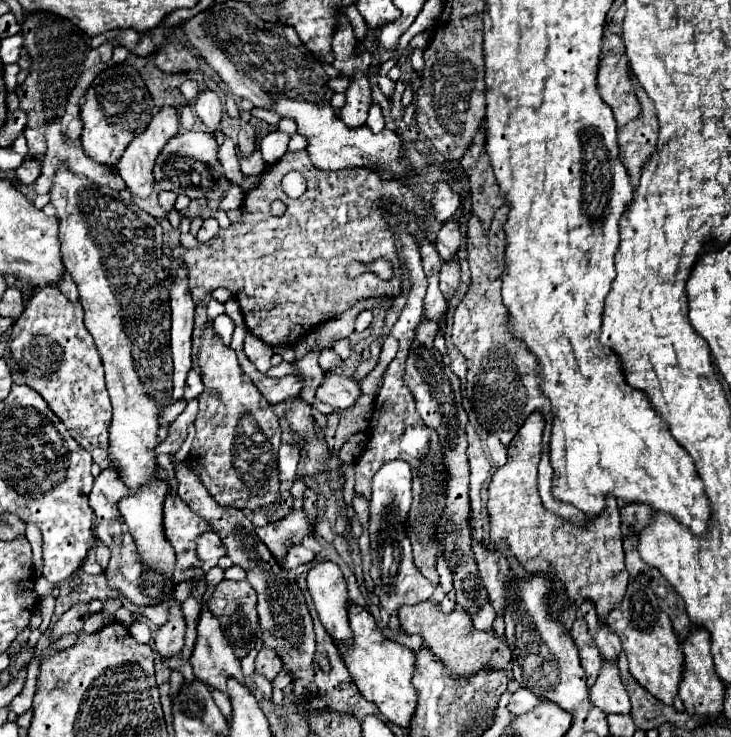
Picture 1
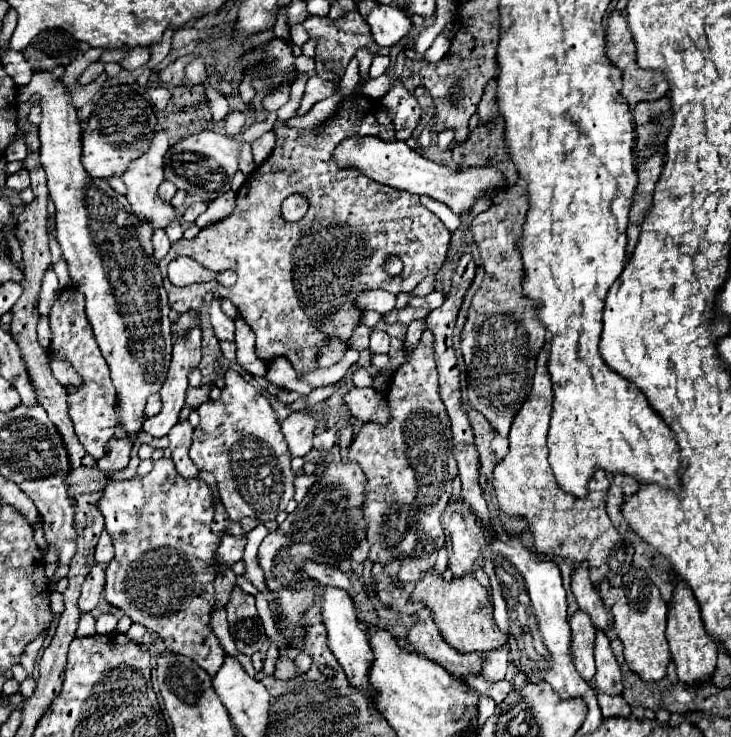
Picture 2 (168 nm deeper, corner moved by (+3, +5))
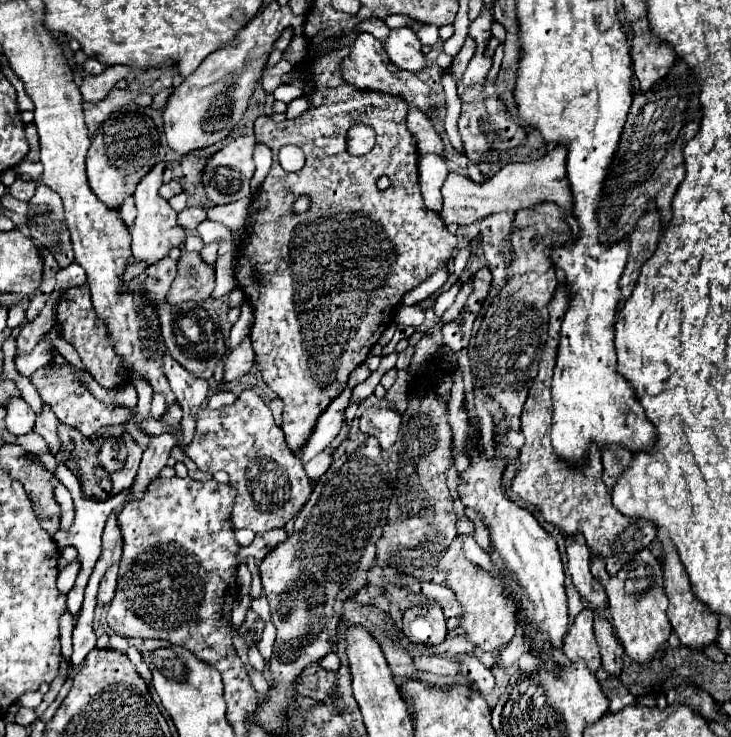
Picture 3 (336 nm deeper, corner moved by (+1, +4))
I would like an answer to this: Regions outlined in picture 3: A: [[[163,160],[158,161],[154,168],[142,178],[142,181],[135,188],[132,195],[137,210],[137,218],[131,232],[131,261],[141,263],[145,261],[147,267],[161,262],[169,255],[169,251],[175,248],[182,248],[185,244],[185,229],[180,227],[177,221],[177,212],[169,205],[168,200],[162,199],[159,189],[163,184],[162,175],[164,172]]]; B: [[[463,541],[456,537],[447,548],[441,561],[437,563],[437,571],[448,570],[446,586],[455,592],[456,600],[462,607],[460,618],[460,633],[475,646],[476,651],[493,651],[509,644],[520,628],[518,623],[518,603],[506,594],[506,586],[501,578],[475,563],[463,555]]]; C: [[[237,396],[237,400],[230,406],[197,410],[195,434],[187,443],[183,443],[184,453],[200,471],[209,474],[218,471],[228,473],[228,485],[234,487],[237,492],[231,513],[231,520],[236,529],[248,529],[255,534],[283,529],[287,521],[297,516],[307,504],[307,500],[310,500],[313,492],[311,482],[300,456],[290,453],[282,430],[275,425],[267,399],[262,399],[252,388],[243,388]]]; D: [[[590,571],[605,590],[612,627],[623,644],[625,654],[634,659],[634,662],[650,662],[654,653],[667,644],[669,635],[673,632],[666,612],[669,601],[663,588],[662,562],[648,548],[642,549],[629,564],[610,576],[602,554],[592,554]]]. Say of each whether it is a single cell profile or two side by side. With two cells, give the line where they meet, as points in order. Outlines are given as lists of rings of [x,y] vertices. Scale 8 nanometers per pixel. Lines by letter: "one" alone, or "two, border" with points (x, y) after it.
A: one
B: one
C: one
D: one

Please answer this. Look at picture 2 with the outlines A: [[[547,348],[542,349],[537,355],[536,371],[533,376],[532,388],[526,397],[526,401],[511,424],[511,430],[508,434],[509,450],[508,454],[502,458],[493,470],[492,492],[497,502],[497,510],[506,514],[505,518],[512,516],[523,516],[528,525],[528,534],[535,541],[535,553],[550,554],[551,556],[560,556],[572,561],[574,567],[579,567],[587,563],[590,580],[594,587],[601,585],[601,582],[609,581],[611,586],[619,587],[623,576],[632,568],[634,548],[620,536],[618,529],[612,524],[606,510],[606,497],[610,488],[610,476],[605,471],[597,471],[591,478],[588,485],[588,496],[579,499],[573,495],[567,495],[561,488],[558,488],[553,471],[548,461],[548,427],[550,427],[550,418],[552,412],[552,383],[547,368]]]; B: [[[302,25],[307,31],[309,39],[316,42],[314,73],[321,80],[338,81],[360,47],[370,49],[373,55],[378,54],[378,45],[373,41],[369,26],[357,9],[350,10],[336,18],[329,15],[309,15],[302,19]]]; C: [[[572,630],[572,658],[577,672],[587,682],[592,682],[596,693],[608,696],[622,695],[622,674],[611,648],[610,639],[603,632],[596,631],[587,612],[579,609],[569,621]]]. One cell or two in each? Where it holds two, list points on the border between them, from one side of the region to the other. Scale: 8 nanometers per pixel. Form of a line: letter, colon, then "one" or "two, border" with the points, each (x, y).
A: one
B: one
C: two, border (596, 631), (593, 644), (595, 673), (592, 682)

